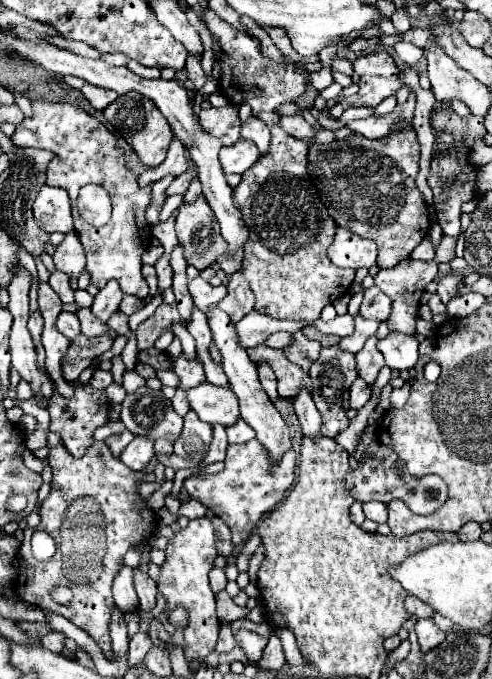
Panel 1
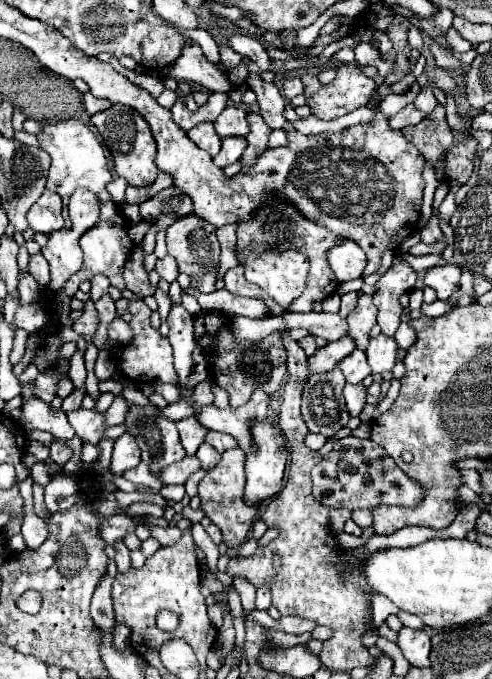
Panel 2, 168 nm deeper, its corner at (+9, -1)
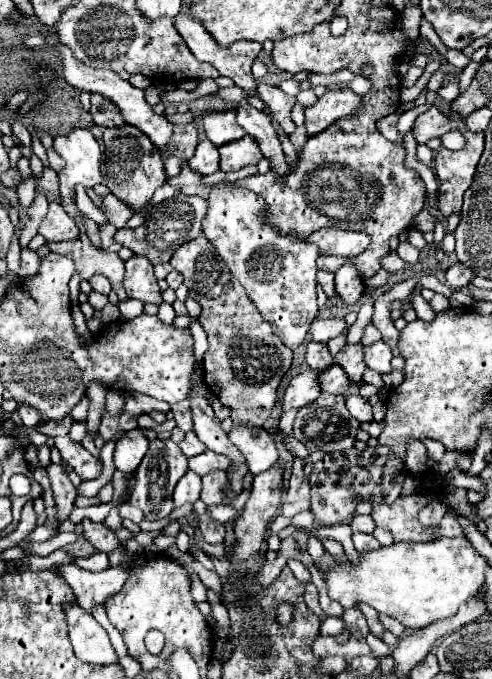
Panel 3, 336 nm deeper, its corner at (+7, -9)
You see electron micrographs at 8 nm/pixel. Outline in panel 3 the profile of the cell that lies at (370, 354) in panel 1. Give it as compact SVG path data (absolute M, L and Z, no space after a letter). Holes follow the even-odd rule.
M333 364L331 368L327 368L319 376L319 384L321 384L321 390L323 392L329 392L329 394L345 394L353 386L351 380L349 380L349 376L337 364Z

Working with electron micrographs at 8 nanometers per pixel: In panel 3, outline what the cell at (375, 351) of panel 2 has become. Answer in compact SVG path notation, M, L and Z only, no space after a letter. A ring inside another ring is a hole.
M381 340L371 346L365 346L365 362L371 370L379 374L389 374L393 370L391 360L393 360L391 348L387 348L387 344L383 344Z

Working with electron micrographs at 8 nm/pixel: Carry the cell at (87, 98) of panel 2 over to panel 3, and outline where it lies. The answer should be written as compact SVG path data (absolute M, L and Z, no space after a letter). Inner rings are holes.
M93 94L91 96L91 110L89 112L91 112L93 122L97 126L113 128L113 126L121 126L123 124L123 118L121 118L119 110L115 108L115 104L111 104L109 100L105 100L99 94Z

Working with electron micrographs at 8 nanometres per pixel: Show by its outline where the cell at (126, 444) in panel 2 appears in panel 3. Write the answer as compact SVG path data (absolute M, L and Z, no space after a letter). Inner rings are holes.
M139 428L127 432L125 436L119 438L115 446L115 454L113 454L115 468L125 474L133 474L135 468L141 464L147 448L149 448L149 440L141 434Z

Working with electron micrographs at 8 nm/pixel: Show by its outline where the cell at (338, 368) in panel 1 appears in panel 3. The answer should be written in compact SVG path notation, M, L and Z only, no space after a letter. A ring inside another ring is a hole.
M325 392L319 394L315 404L307 404L307 408L301 408L297 414L297 420L293 424L295 438L303 442L311 452L323 450L323 452L335 452L335 450L347 450L353 446L355 432L359 430L359 422L347 412L345 398L343 396L327 396Z

